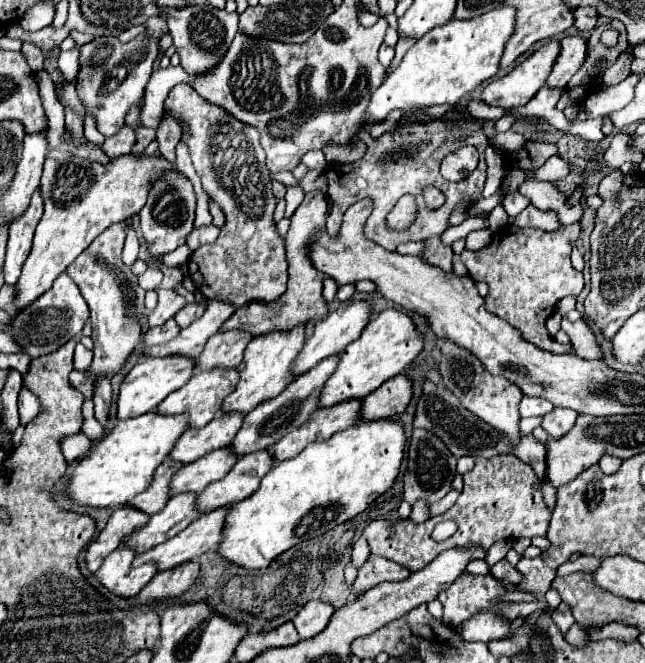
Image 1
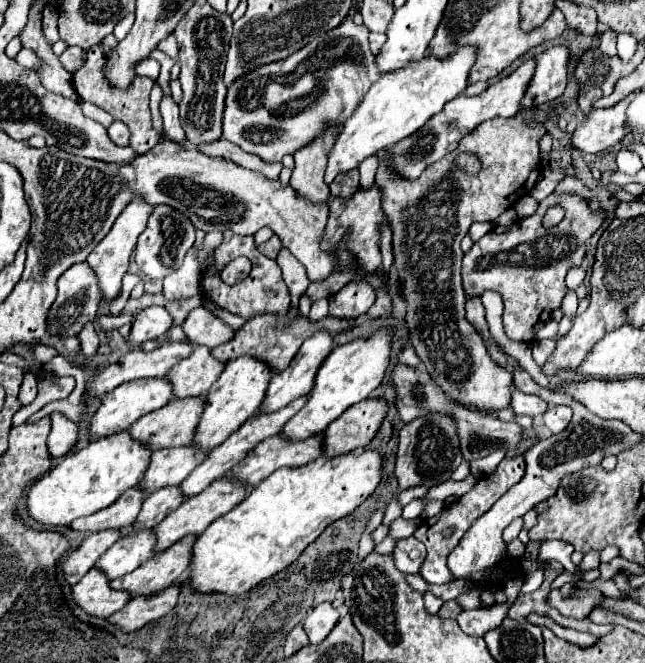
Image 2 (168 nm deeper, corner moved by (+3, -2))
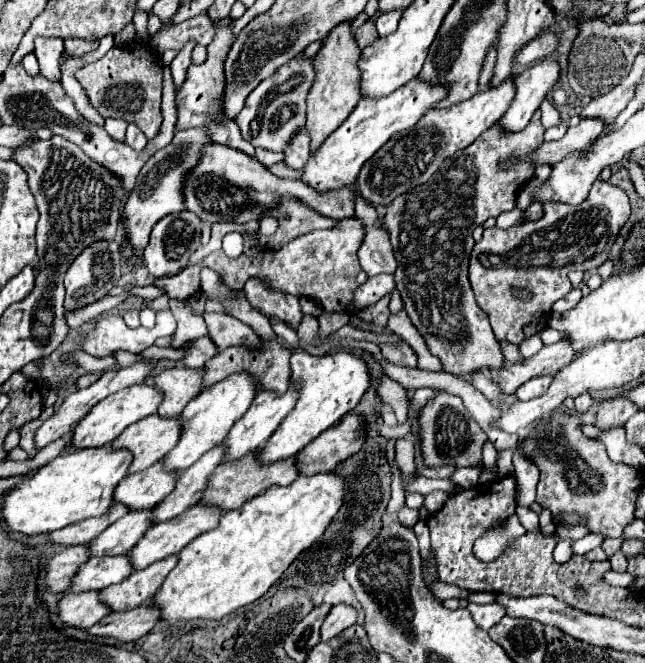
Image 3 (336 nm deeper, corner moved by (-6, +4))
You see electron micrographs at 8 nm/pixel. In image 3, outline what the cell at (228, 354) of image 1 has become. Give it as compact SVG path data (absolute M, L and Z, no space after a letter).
M172 366L160 372L154 384L164 392L164 402L158 408L160 416L178 416L190 400L202 392L204 368Z

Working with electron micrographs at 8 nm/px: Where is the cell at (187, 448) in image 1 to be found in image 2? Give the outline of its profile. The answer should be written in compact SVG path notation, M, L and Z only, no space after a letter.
M181 446L181 448L165 448L151 454L151 462L139 480L137 488L141 488L145 494L153 494L159 488L165 486L179 486L187 474L203 462L207 452L201 452L195 446Z

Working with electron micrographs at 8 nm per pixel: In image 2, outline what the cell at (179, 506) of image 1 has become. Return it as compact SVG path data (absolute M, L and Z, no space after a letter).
M139 530L127 538L119 538L95 564L109 580L121 578L151 558L155 546L153 530Z

